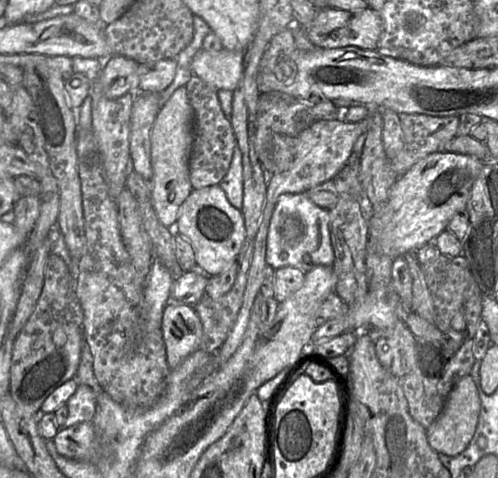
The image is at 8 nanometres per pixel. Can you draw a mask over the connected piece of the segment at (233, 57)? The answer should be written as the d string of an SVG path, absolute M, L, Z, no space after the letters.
M222 48L218 52L200 50L193 58L193 74L219 90L234 91L241 79L244 51Z

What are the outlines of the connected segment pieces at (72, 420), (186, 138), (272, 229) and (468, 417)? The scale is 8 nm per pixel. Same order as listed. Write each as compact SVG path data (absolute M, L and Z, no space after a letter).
M78 385L76 391L66 403L67 419L62 428L91 422L96 412L97 393L87 385Z
M182 86L176 89L160 108L151 131L153 174L150 180L150 200L159 222L167 228L177 222L179 208L193 189L189 176L193 122L193 108L188 99L186 86Z
M305 192L280 195L270 218L266 263L275 270L282 267L295 267L304 273L320 265L332 267L334 251L328 223L328 210L314 204Z
M470 375L463 376L450 391L444 408L436 420L426 429L430 446L439 454L457 456L472 440L480 414L480 398Z

